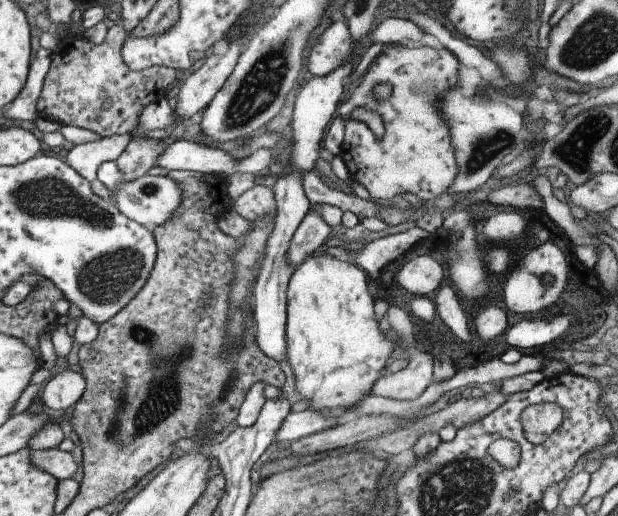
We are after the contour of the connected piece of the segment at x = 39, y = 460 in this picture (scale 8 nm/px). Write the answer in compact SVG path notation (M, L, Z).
M59 448L31 450L30 460L33 467L48 472L59 481L71 478L77 470L77 464L71 453Z

